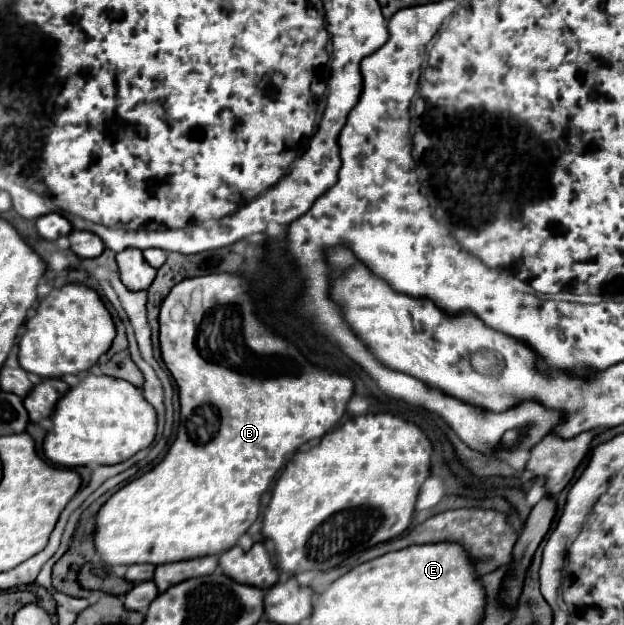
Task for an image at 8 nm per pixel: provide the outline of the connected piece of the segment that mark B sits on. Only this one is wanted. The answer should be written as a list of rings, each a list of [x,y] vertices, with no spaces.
[[[221,273],[221,275],[205,275],[205,277],[193,277],[193,279],[181,281],[179,285],[175,285],[175,289],[171,289],[171,293],[163,301],[159,325],[161,325],[161,333],[159,333],[161,359],[179,387],[181,425],[177,431],[177,439],[171,443],[167,455],[151,471],[147,471],[145,475],[129,481],[125,487],[115,491],[101,505],[101,509],[95,515],[95,531],[93,531],[95,549],[101,555],[103,563],[111,565],[111,567],[113,565],[135,565],[135,563],[163,565],[163,563],[175,563],[175,561],[189,561],[189,559],[197,559],[197,557],[219,555],[219,553],[235,547],[239,537],[259,517],[259,499],[261,499],[263,491],[269,487],[273,475],[283,467],[285,455],[293,453],[297,447],[305,445],[311,439],[323,437],[343,417],[345,407],[347,407],[349,399],[353,397],[353,381],[349,377],[341,377],[337,373],[315,369],[297,353],[297,349],[293,345],[281,341],[263,323],[259,323],[259,319],[253,315],[253,303],[249,301],[249,297],[245,293],[245,281],[239,277]]]

